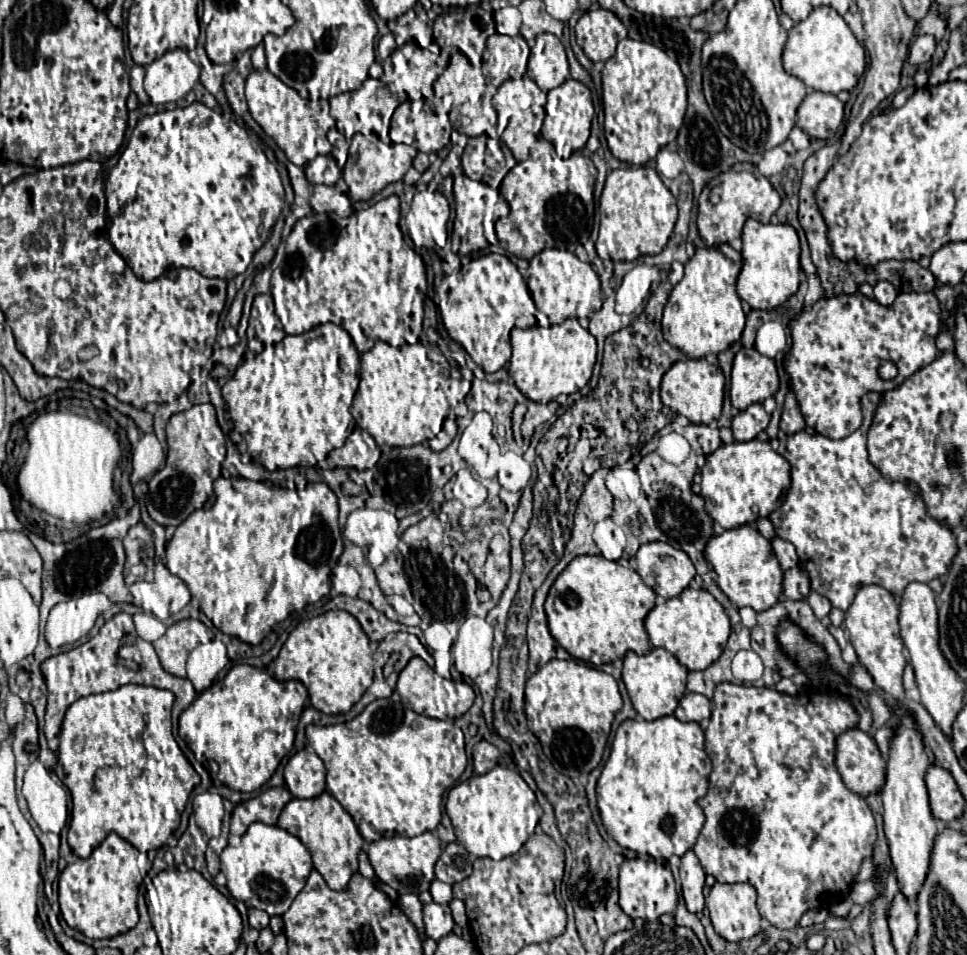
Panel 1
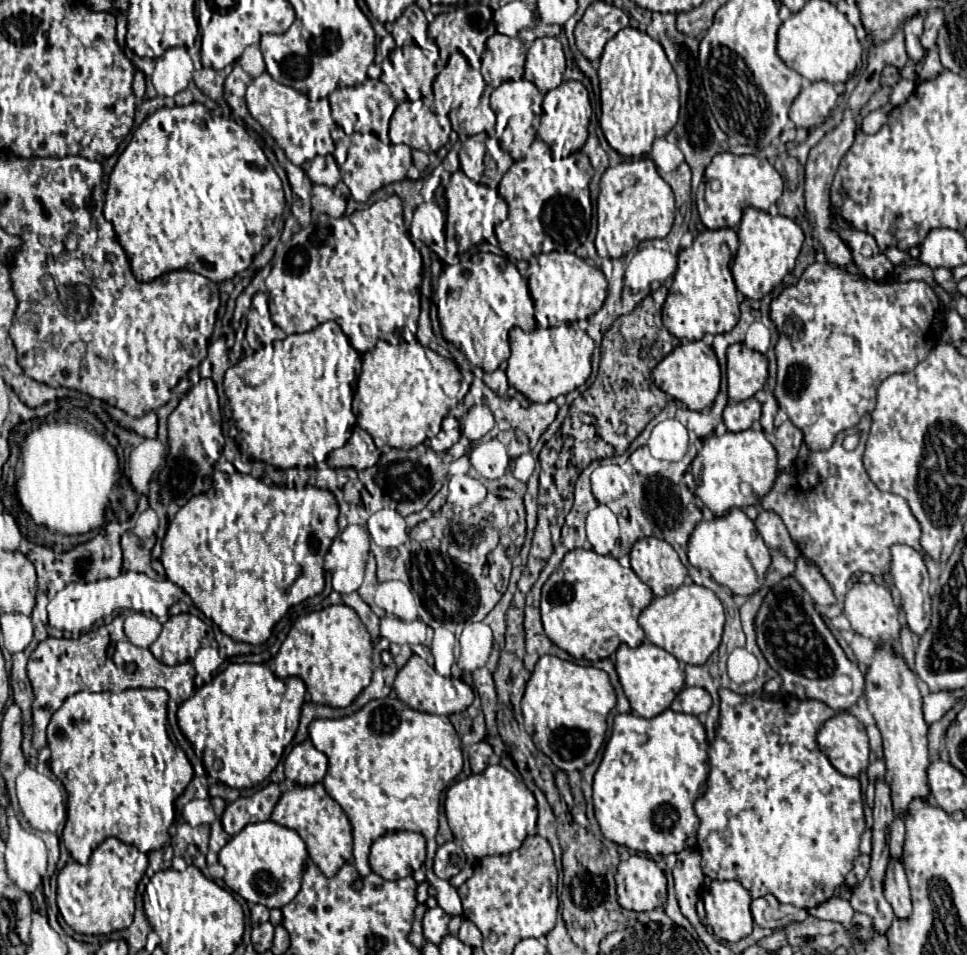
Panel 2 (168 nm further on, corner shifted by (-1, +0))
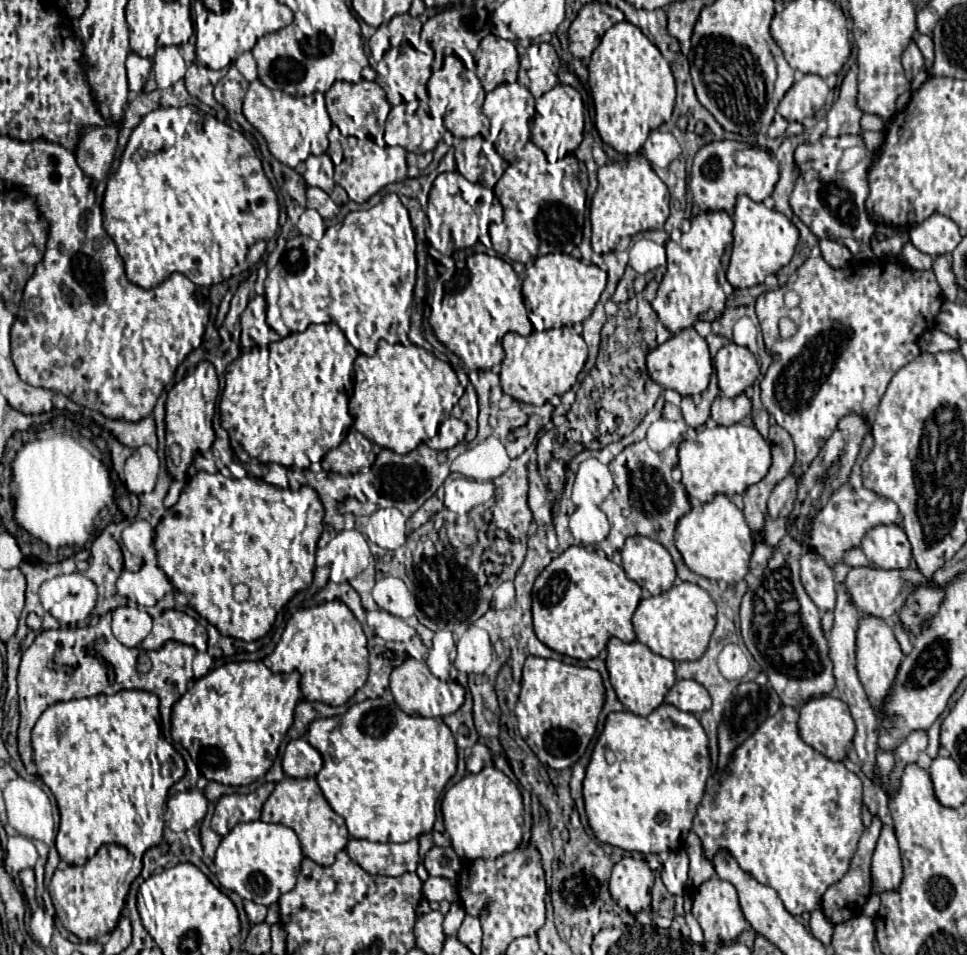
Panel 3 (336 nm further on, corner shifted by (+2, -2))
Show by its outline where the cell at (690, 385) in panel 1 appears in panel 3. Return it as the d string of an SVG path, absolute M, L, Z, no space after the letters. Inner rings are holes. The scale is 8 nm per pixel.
M684 328L682 332L674 334L668 338L664 344L656 346L648 358L646 358L648 374L652 376L654 382L658 382L662 388L672 388L676 392L684 394L702 394L708 388L710 374L712 374L712 360L708 352L706 340L694 330L694 328Z

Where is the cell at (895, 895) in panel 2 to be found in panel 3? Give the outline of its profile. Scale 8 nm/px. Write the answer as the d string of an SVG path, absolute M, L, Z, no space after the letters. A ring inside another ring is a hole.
M884 824L880 838L876 842L876 850L872 856L872 890L896 890L902 878L902 864L900 864L900 850L894 828Z

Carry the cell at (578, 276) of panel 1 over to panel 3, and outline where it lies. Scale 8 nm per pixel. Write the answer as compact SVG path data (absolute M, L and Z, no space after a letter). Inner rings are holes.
M563 252L538 256L526 264L525 278L522 284L528 318L534 326L533 332L560 330L564 326L574 328L576 322L582 322L592 314L604 286L606 286L606 272L594 264L586 266L580 260Z

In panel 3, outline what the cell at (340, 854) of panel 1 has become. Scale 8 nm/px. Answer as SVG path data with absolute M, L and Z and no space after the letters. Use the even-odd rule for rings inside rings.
M282 778L276 782L276 788L268 796L262 808L262 822L276 822L292 828L296 836L300 838L304 856L312 858L316 864L330 866L340 850L348 844L348 828L344 826L344 820L330 808L326 802L316 778Z

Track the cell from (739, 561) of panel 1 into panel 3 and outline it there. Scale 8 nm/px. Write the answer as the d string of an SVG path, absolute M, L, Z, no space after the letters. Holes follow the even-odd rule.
M716 494L710 502L694 506L676 524L676 548L686 566L710 580L724 580L728 584L744 580L748 574L748 558L752 554L752 536L740 510L726 494Z

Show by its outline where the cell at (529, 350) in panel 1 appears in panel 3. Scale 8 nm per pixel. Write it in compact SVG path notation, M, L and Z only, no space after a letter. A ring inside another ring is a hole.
M566 326L560 330L532 332L530 336L508 332L502 340L502 346L506 352L500 370L504 394L510 394L514 400L534 406L542 406L552 396L562 396L564 392L568 392L588 358L588 348L582 336L576 334L574 328Z

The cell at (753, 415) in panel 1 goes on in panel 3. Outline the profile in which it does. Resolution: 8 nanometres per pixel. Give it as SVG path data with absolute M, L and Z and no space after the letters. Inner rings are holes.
M738 394L736 398L718 396L712 402L712 414L710 416L720 426L732 426L732 424L742 422L750 414L750 410L752 410L752 404L744 394Z

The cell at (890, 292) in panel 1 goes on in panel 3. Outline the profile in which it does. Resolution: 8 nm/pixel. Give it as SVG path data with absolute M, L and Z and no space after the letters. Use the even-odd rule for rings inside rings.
M820 136L816 142L802 142L794 152L794 162L798 166L798 178L794 190L790 194L790 208L792 212L814 232L818 238L838 240L850 248L854 258L862 262L872 260L870 250L870 236L874 234L874 222L866 212L866 198L868 198L868 168L872 162L872 152L866 150L866 156L854 162L848 168L842 168L842 156L848 148L862 148L860 136Z

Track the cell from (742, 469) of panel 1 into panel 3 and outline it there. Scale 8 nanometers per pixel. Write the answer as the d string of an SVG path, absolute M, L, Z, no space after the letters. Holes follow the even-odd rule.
M744 424L700 430L694 440L684 440L680 444L678 458L682 484L686 486L688 494L700 502L712 500L718 492L724 492L726 496L742 494L748 486L760 482L760 478L764 478L768 466L772 464L768 442L754 426Z

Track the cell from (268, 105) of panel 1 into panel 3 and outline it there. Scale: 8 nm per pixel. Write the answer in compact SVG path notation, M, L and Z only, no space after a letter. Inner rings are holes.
M254 80L244 98L244 116L264 136L270 154L282 164L296 168L298 162L304 162L308 156L322 155L328 149L328 133L333 123L326 108L325 93L314 92L298 98L280 90L270 90L260 80Z

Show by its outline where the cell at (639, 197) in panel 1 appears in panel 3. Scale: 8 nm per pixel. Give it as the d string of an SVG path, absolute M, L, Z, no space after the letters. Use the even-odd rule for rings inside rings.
M638 152L620 162L606 164L598 170L598 190L590 204L591 247L597 254L612 252L626 236L644 230L662 230L668 214L668 188L656 176L644 154Z

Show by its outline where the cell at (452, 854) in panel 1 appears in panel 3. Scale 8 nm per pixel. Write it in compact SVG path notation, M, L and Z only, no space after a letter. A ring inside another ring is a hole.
M432 846L428 850L424 858L424 866L430 876L442 876L448 880L454 880L462 870L462 864L456 852L452 848L440 848L440 846Z

